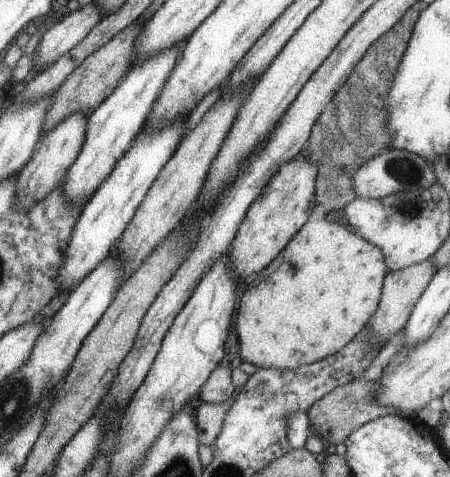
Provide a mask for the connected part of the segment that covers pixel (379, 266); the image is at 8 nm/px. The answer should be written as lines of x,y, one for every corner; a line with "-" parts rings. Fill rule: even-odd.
331,218
325,220
312,220
309,219
296,235
286,244
286,248
282,252
278,252
278,256
258,274
254,282
246,288
242,297
240,297
240,306
238,306
238,312
236,314
236,332
238,333
238,341
240,347
240,355
242,360
246,363
256,365
258,369
272,368
272,369
289,369
299,368
301,365
311,364
332,354
338,352
349,344
354,339
356,334
359,334
365,329
372,318
372,314
376,312
378,304
381,298
383,281
386,279
387,274
390,271
386,267
386,262
382,250
376,244
364,240
362,236
358,235
355,231
348,226
337,224

